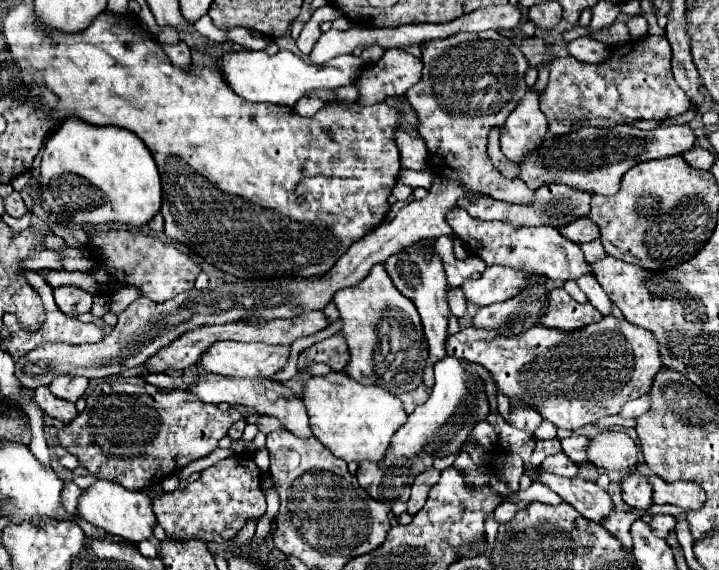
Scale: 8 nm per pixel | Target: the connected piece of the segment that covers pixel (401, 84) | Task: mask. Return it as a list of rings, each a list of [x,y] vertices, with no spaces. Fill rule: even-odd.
[[[398,48],[386,50],[384,56],[368,64],[356,80],[360,92],[358,102],[370,106],[384,102],[386,96],[404,96],[406,90],[420,80],[422,68],[421,58]]]

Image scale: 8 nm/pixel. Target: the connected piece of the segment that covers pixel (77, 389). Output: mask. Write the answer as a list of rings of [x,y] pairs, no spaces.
[[[58,376],[50,384],[50,392],[56,398],[68,400],[68,402],[78,402],[88,388],[88,380],[82,376]]]

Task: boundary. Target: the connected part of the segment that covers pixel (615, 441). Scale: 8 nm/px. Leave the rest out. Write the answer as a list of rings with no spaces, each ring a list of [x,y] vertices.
[[[606,430],[590,440],[586,458],[604,470],[628,470],[636,464],[636,444],[622,430]]]

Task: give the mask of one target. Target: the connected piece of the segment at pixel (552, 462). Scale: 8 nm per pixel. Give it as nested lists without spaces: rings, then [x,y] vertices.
[[[560,452],[560,454],[556,454],[556,456],[548,456],[548,458],[540,464],[540,468],[542,468],[544,472],[554,472],[554,474],[558,474],[558,476],[568,476],[568,478],[572,478],[572,476],[578,474],[578,468],[568,460],[568,456],[564,456],[564,452]]]

